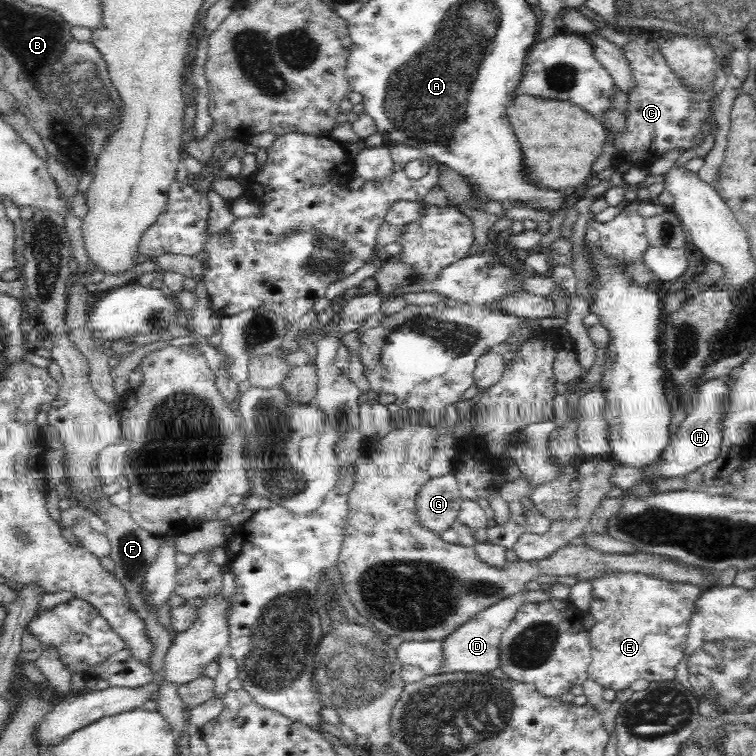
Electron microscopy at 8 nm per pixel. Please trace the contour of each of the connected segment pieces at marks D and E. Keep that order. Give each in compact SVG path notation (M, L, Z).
M544 589L521 590L512 596L507 596L497 604L482 610L468 622L461 624L452 634L443 639L444 643L444 664L440 672L469 672L489 673L498 668L500 662L499 641L510 624L516 619L517 613L525 605L538 605L554 601L550 592Z
M640 572L609 573L590 581L595 602L588 617L592 649L588 678L616 691L628 688L638 678L649 682L674 679L676 666L684 658L688 625L702 589Z

